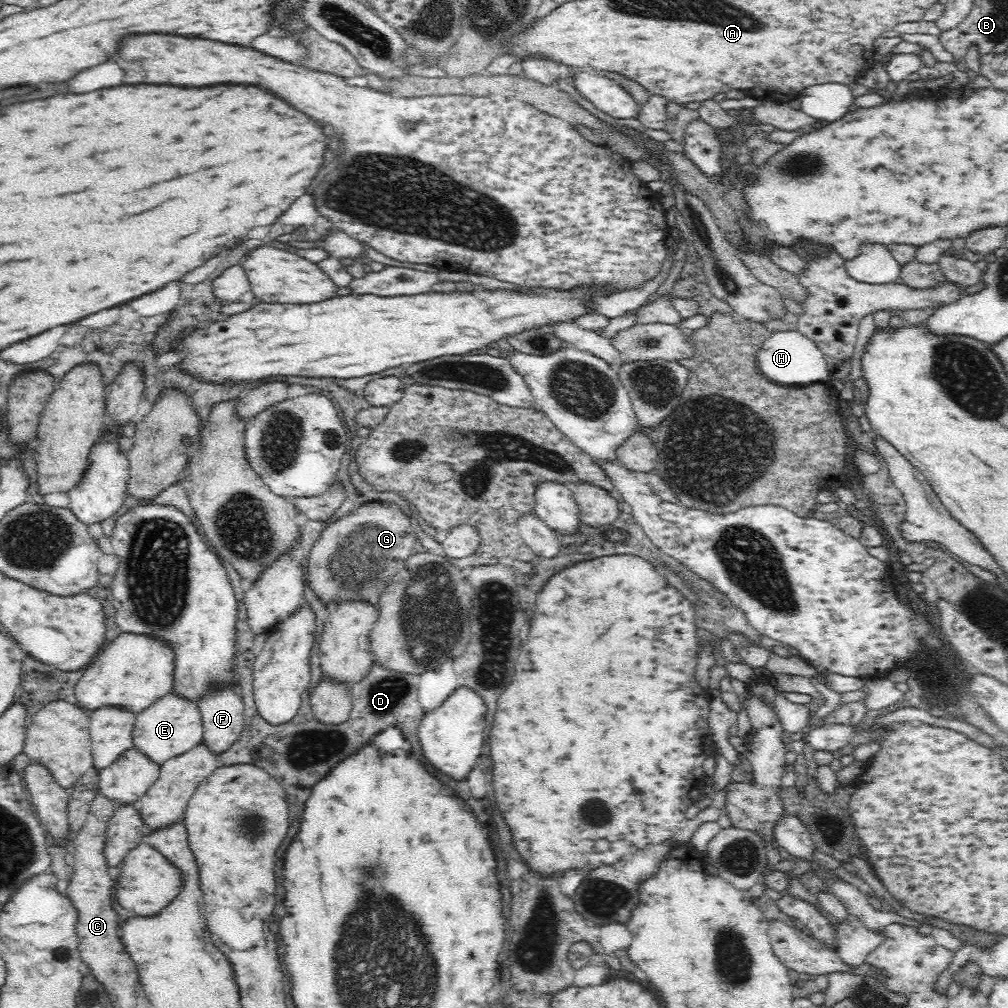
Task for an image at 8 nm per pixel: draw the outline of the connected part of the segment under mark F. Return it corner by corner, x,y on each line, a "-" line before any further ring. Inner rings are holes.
235,684
212,690
197,703
201,718
199,744
218,754
238,741
244,730
245,704

